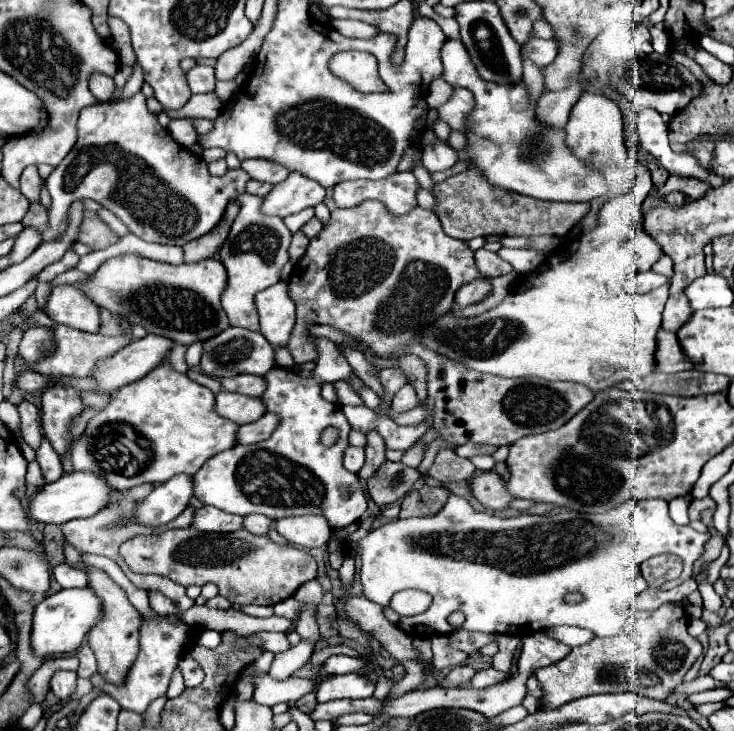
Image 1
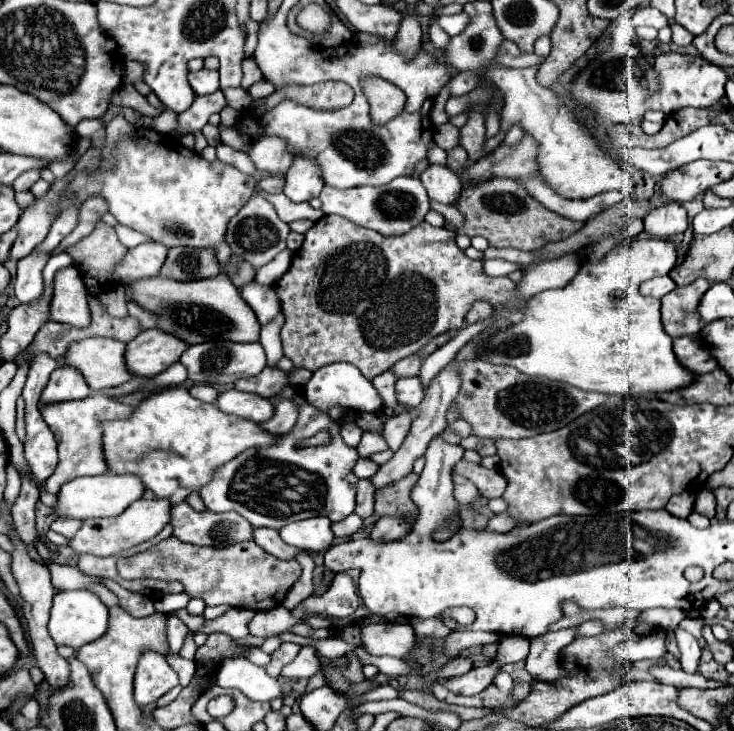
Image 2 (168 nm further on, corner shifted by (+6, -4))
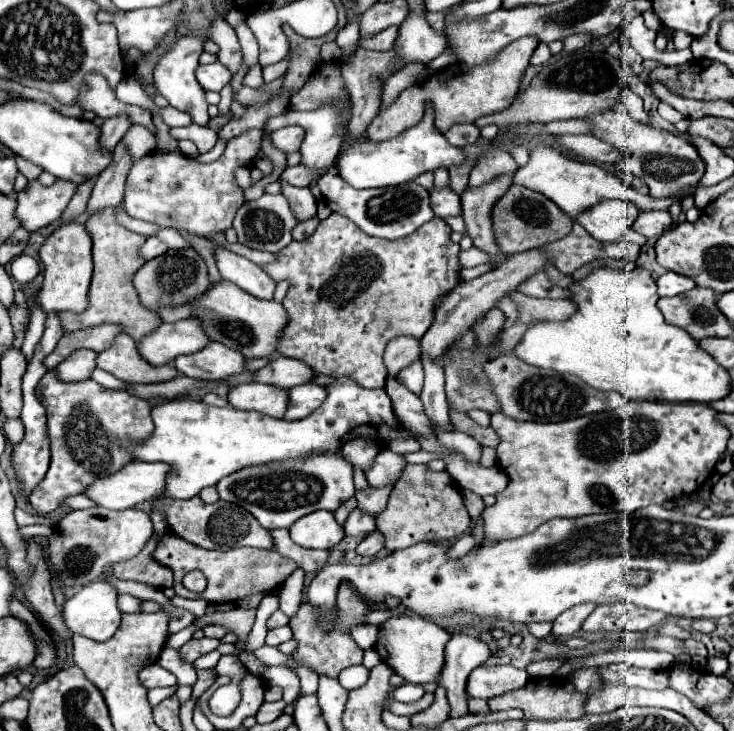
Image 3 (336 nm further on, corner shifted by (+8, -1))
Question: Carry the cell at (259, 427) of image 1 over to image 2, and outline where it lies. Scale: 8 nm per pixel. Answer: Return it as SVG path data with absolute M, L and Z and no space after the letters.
M280 399L276 401L276 415L270 421L262 423L262 427L270 429L270 433L286 435L296 425L296 419L298 419L298 403L294 399Z

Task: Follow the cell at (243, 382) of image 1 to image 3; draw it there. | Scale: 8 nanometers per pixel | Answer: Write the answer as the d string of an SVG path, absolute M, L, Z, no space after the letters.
M282 356L272 360L268 366L256 370L252 376L254 382L280 386L284 390L298 384L306 384L310 382L310 378L312 378L312 370L304 362L298 362L294 358L282 358Z

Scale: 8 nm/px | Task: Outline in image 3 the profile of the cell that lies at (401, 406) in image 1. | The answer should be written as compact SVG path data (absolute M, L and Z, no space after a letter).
M416 360L412 366L404 368L404 370L396 376L396 380L398 380L400 384L404 384L410 392L420 394L420 390L422 390L422 382L424 382L424 370L422 370L420 360Z

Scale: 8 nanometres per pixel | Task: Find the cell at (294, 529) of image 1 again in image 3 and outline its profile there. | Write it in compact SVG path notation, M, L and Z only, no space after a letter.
M312 512L290 526L290 538L304 548L334 548L342 538L344 530L334 520L332 512Z

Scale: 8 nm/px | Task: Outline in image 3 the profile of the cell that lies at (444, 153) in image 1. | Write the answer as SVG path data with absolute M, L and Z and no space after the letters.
M432 186L430 188L430 202L432 202L434 214L440 216L440 218L458 216L462 212L460 198L458 198L458 194L450 186L444 186L444 188Z

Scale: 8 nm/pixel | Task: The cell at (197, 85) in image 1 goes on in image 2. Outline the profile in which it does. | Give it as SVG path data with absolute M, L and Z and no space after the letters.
M200 69L196 73L190 73L190 85L194 89L196 95L208 95L218 91L218 71L210 71L210 69Z

